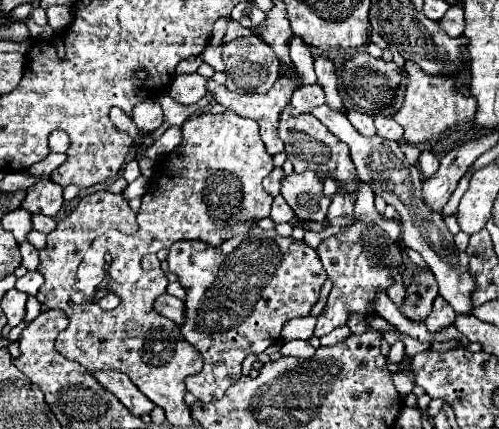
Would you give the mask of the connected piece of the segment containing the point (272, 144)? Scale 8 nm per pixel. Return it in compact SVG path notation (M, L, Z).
M206 78L206 92L216 98L228 110L234 110L240 116L252 118L260 126L260 136L270 154L280 154L284 142L278 138L278 116L280 110L290 102L290 82L276 82L266 94L236 94L226 86L216 84L212 78Z

